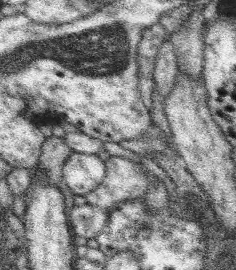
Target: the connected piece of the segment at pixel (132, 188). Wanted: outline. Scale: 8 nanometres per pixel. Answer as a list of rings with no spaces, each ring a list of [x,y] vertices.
[[[110,157],[104,162],[106,174],[101,184],[85,195],[86,203],[107,211],[116,208],[119,202],[144,199],[148,189],[147,174],[123,157]]]

